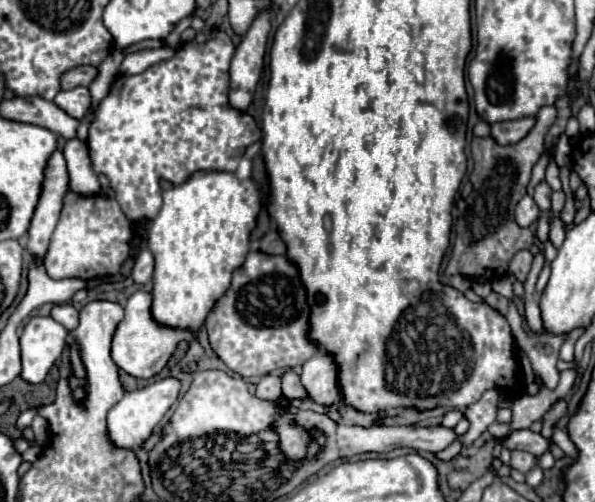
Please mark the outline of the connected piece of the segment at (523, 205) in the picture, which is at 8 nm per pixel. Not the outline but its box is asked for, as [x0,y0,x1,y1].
[515,195,539,227]

